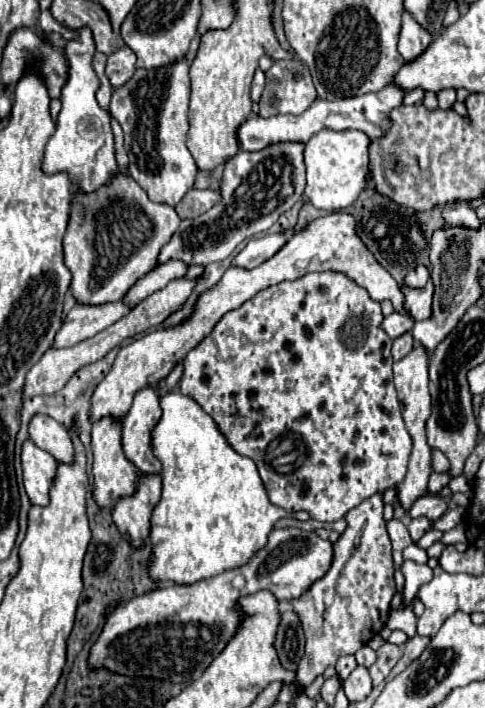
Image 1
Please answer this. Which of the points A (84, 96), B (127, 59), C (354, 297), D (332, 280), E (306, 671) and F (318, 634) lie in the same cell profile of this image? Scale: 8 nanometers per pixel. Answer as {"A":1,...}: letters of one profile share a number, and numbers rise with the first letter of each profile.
{"A":1,"B":2,"C":3,"D":3,"E":4,"F":4}

